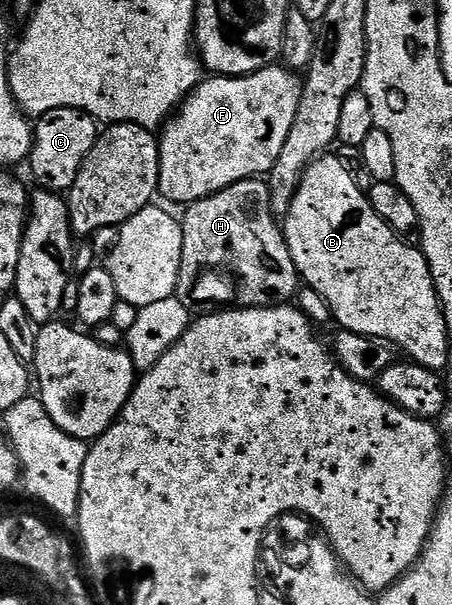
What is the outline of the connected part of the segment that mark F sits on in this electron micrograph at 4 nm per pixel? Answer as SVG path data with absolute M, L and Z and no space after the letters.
M279 64L266 66L244 78L211 76L200 81L162 127L161 137L158 139L158 193L162 196L164 194L171 202L190 204L219 194L246 178L270 175L273 164L277 164L277 156L281 156L281 148L285 148L285 140L289 140L289 128L293 128L299 107L300 89L300 79L290 69Z

